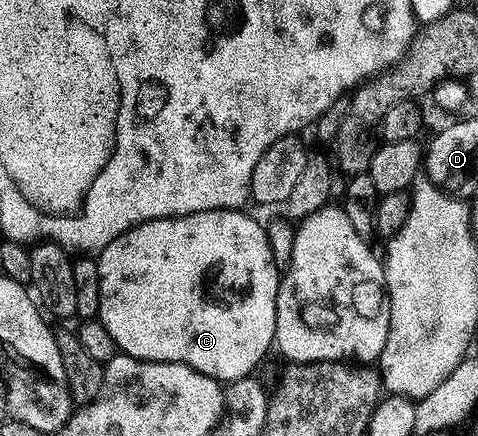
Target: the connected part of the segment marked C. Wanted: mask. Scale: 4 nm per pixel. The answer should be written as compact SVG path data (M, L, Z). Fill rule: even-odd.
M213 209L196 211L183 217L161 217L155 221L145 221L124 231L108 247L104 247L96 257L100 271L100 311L97 320L108 327L108 335L118 344L121 352L141 361L175 361L184 363L206 377L212 377L219 383L229 383L241 377L251 376L254 368L266 357L266 352L275 344L274 328L276 327L276 303L280 270L273 261L273 251L269 243L263 222L253 221L246 211L236 209Z

